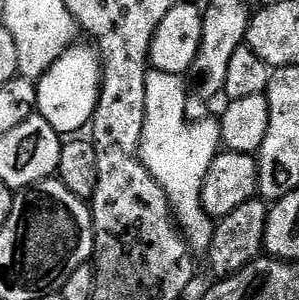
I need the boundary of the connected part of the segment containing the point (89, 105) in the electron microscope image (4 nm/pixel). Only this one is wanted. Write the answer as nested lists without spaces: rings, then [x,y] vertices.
[[[76,48],[68,49],[38,79],[38,117],[43,118],[60,136],[75,136],[90,127],[99,103],[101,89],[101,62],[98,57],[86,58]]]

